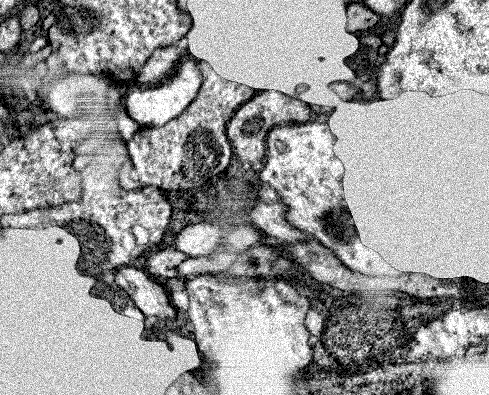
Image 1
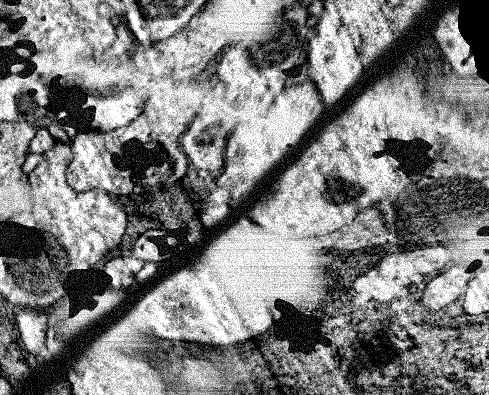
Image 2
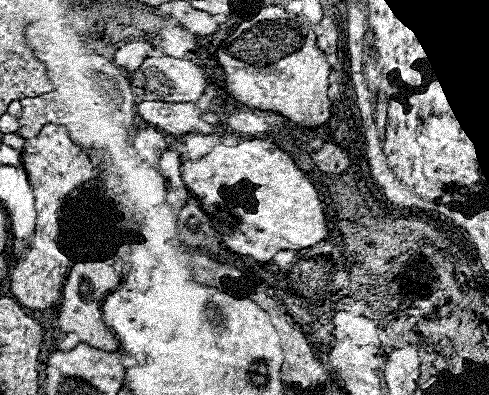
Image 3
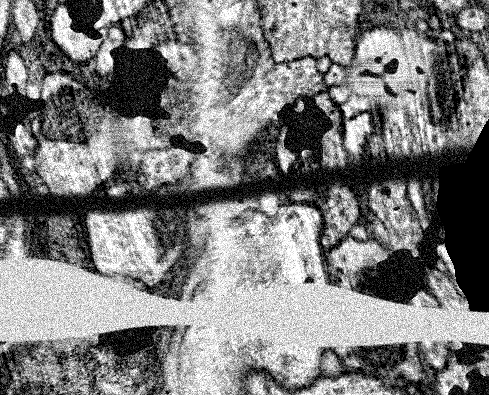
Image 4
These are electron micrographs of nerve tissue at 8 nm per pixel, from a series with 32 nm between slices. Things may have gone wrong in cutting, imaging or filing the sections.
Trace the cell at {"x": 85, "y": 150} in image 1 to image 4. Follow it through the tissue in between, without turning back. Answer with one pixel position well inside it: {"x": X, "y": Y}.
{"x": 336, "y": 75}

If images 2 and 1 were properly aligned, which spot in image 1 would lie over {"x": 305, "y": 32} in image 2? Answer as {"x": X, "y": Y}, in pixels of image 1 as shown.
{"x": 377, "y": 58}

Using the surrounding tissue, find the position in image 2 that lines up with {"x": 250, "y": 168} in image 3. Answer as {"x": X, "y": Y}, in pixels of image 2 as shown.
{"x": 156, "y": 303}

